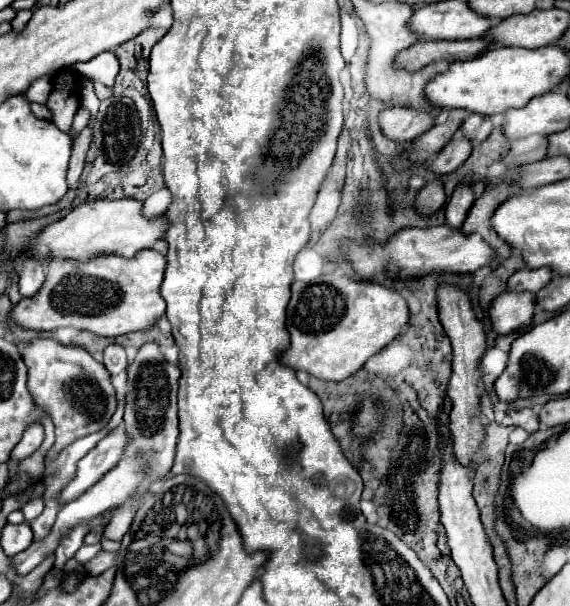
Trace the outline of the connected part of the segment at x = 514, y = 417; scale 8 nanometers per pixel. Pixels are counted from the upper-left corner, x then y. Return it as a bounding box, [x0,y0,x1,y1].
[503,409,539,435]

